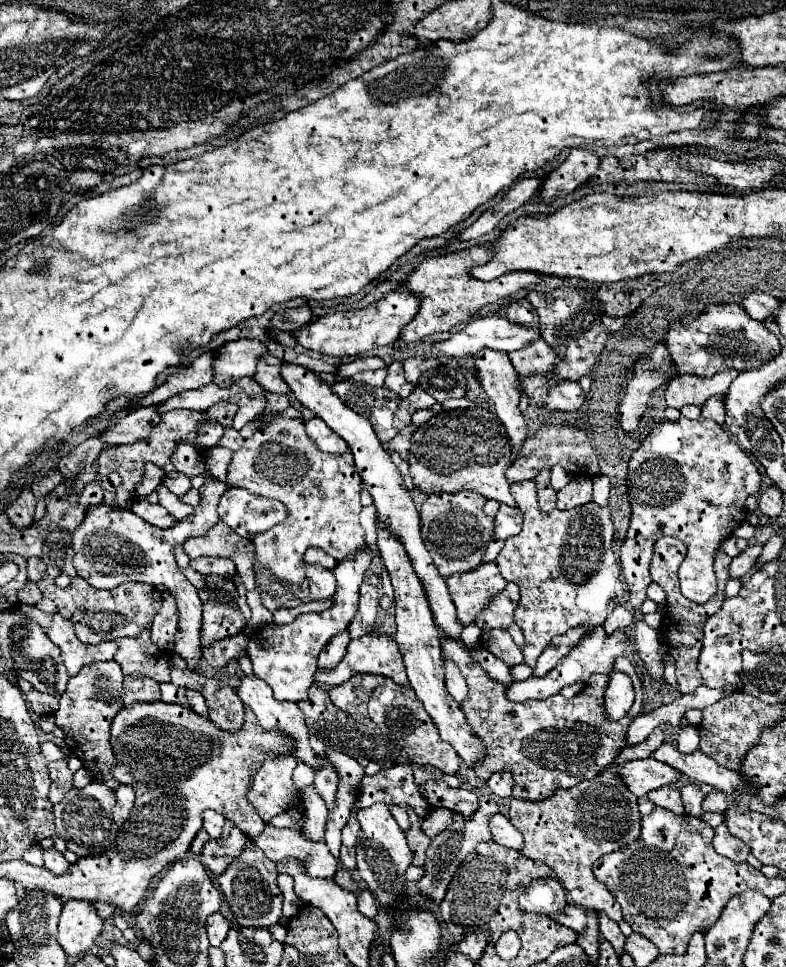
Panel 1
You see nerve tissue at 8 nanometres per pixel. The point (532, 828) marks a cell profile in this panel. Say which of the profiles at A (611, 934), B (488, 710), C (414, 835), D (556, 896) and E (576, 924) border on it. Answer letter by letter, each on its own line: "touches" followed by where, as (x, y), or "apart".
A: touches (607, 915)
B: touches (571, 786)
C: apart
D: touches (560, 883)
E: touches (580, 907)

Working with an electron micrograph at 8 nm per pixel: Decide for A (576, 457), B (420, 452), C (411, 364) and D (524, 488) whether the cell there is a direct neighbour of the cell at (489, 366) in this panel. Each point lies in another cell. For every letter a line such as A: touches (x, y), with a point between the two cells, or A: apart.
A: touches (520, 449)
B: touches (506, 434)
C: apart
D: apart

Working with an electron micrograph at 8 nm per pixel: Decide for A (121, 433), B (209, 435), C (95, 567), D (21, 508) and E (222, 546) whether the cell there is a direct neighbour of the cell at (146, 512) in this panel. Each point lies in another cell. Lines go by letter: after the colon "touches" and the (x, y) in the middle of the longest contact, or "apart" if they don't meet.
A: apart
B: apart
C: touches (149, 522)
D: apart
E: apart

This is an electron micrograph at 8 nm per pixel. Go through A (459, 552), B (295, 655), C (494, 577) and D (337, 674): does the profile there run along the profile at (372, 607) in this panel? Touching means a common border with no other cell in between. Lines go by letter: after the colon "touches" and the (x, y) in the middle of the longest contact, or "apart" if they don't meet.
A: apart
B: touches (357, 605)
C: apart
D: touches (361, 636)

